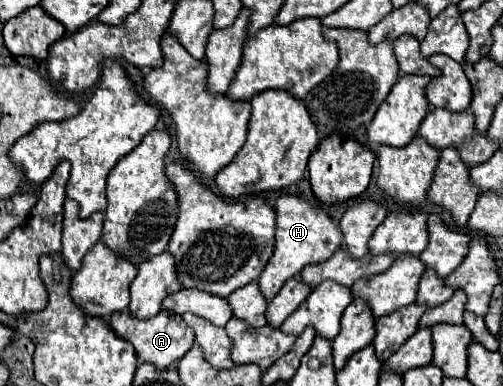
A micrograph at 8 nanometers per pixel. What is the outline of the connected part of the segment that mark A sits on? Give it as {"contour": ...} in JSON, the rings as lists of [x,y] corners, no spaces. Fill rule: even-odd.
{"contour":[[[161,310],[157,316],[153,316],[149,320],[135,318],[129,312],[117,312],[109,318],[109,324],[117,336],[125,338],[127,342],[131,342],[135,346],[139,360],[153,362],[159,370],[165,370],[165,368],[177,364],[177,360],[181,360],[191,350],[191,346],[195,344],[193,328],[189,328],[179,314],[169,312],[169,310]]]}

